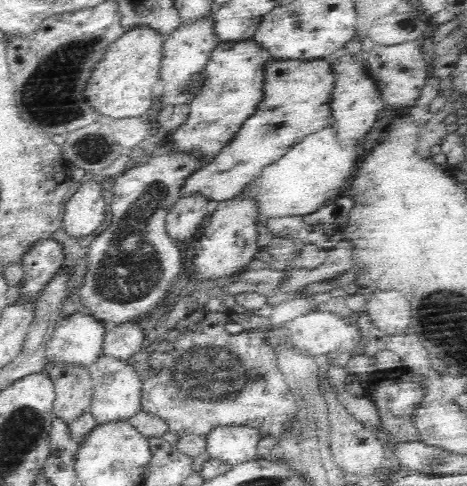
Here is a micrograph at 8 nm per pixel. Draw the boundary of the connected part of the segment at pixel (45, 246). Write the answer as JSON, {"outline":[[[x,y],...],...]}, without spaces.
{"outline":[[[45,239],[33,245],[24,255],[21,266],[16,272],[21,285],[20,299],[36,304],[51,283],[51,279],[60,272],[63,262],[62,245],[54,239]]]}

